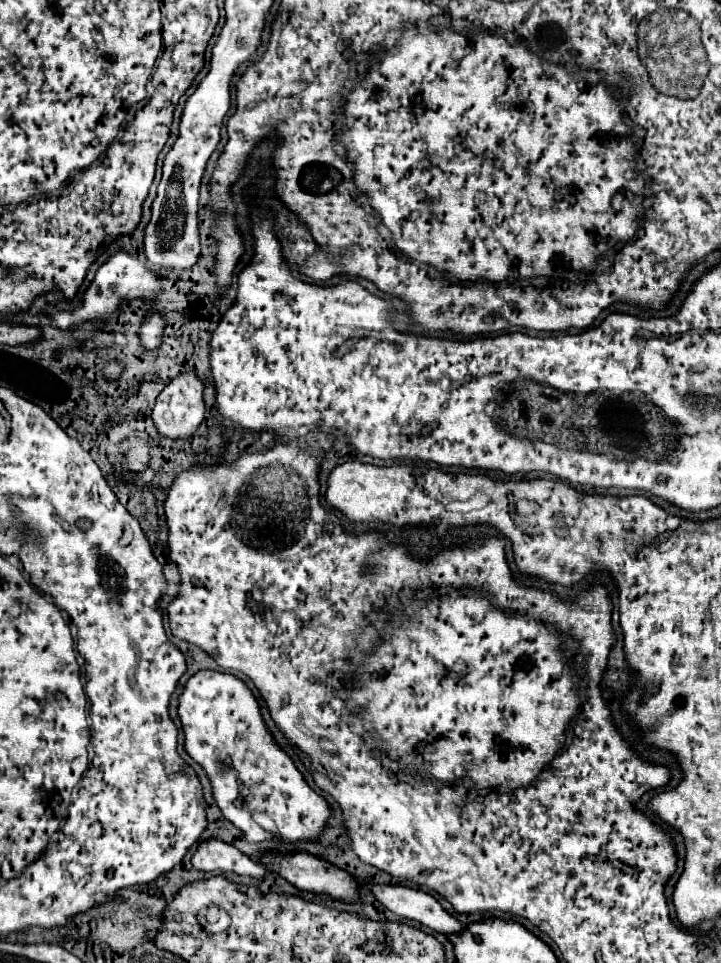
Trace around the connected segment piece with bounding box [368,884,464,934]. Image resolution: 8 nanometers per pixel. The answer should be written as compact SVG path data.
M370 884L368 888L384 908L402 918L416 920L422 926L428 926L442 934L450 932L456 934L464 928L464 924L460 924L454 916L450 916L434 896L418 888L400 884Z

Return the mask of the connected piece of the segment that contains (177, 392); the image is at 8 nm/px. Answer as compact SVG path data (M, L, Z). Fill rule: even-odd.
M186 372L176 376L158 396L156 406L152 410L152 420L162 436L168 438L190 438L200 422L204 420L204 384L196 376L196 372Z

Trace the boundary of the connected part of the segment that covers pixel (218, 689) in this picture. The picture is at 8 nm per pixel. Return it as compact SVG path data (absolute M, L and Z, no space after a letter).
M198 670L186 682L180 698L178 698L178 718L184 730L184 750L192 760L196 760L210 784L212 796L222 814L244 832L250 842L298 842L304 838L314 838L322 834L330 808L322 796L318 796L304 780L304 776L296 770L290 756L286 756L270 736L264 726L260 706L252 694L252 690L240 678L216 670Z

